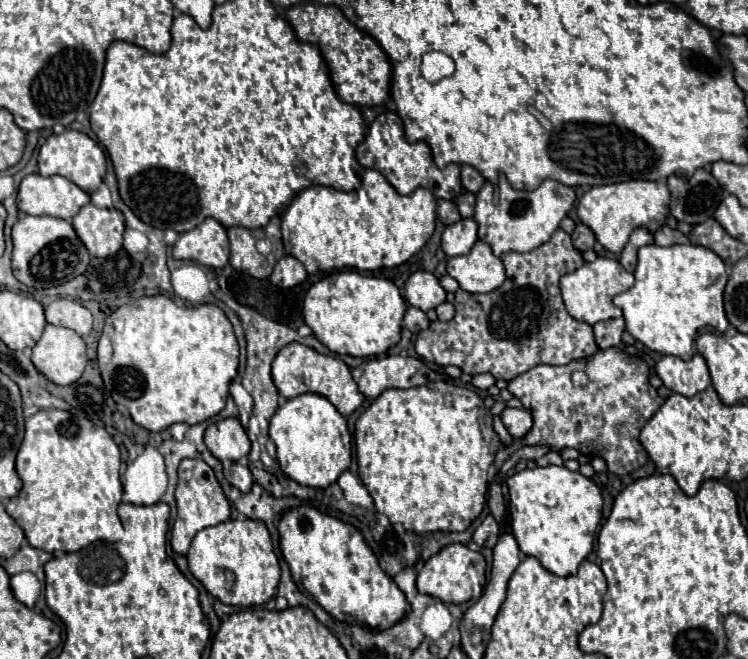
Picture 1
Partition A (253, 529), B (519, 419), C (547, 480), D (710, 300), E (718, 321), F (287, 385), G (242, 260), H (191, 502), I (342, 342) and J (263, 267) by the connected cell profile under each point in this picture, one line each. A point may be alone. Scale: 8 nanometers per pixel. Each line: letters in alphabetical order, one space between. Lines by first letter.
A
B
C
D E
F
G J
H
I

